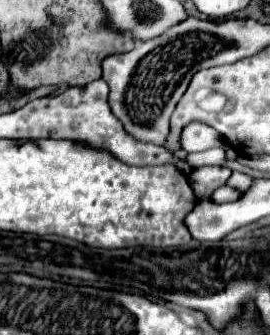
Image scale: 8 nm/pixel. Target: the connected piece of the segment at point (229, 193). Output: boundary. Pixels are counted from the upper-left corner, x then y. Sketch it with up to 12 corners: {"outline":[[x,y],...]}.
{"outline":[[225,185],[216,189],[210,199],[216,203],[239,199],[237,190]]}

